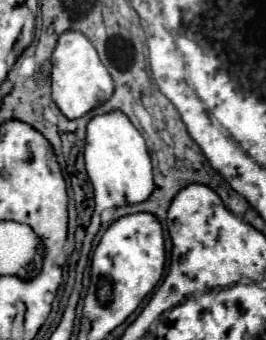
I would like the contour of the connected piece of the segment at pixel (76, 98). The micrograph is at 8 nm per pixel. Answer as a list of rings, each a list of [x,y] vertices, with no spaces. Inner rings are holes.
[[[66,30],[58,36],[58,44],[52,52],[52,100],[66,118],[80,118],[96,104],[108,100],[114,92],[112,78],[102,66],[92,42],[76,30]]]

